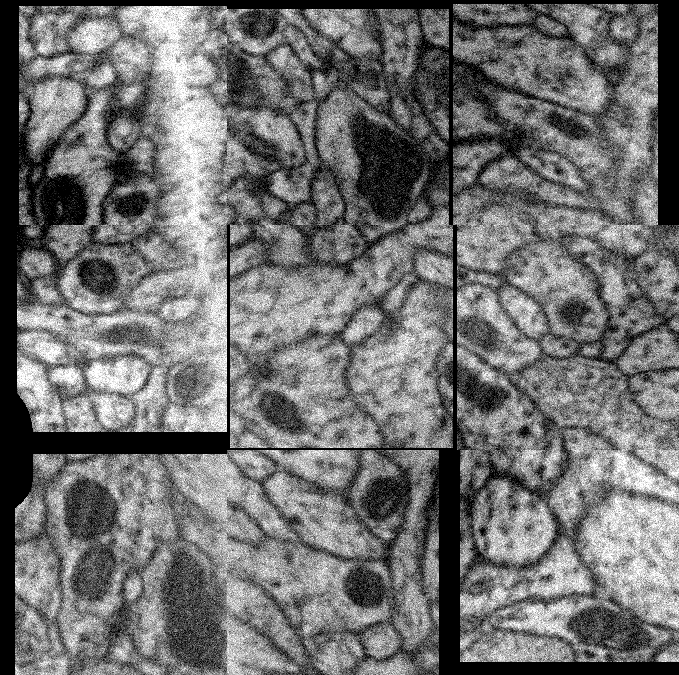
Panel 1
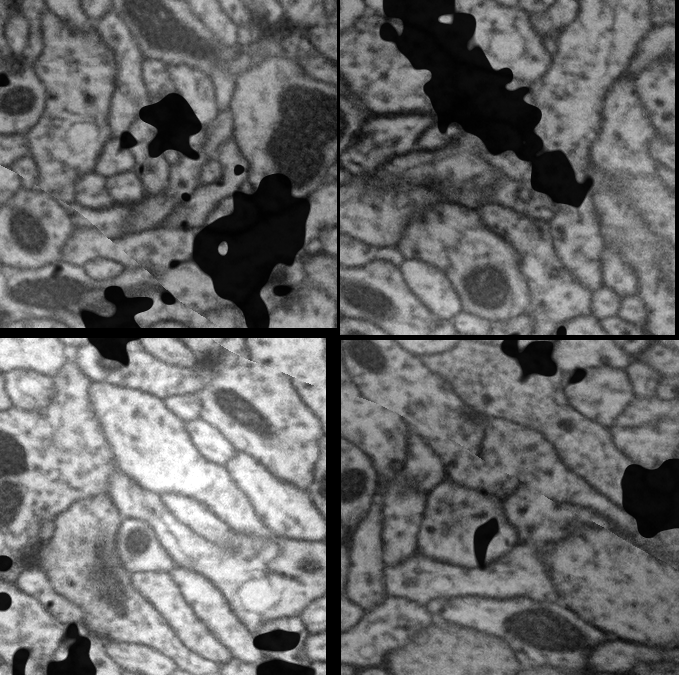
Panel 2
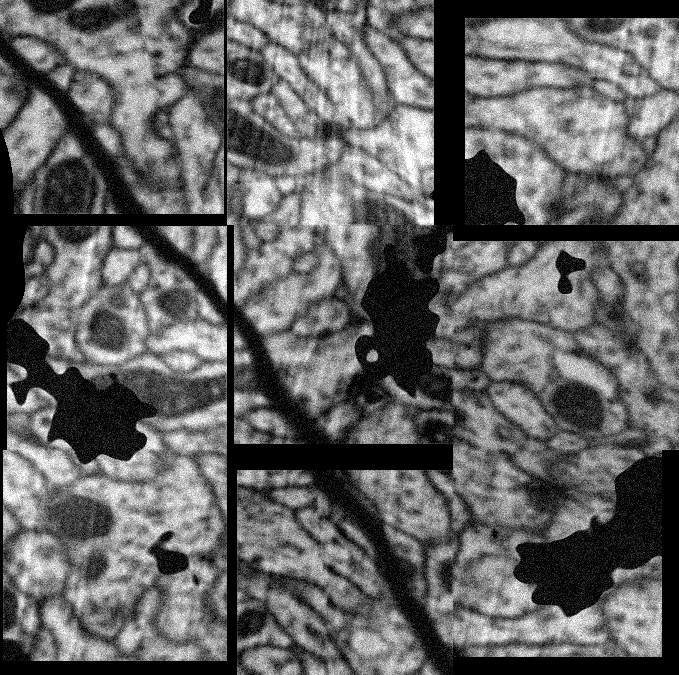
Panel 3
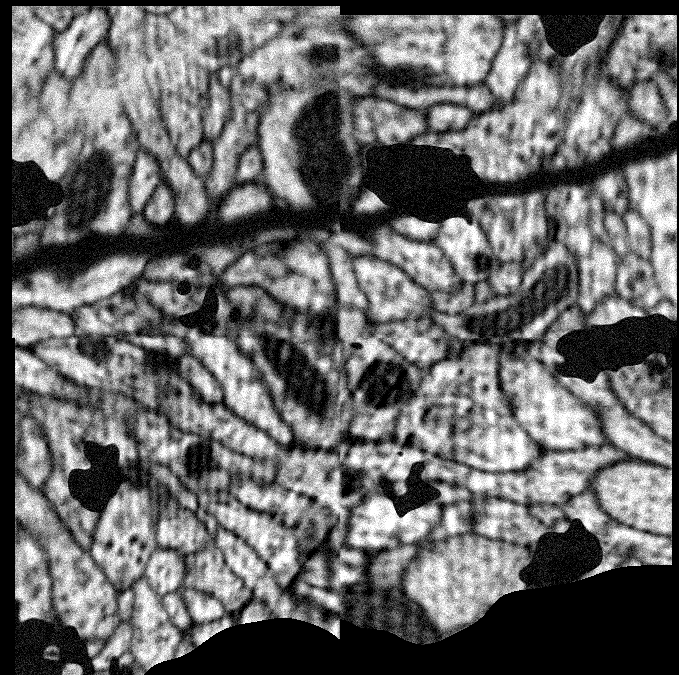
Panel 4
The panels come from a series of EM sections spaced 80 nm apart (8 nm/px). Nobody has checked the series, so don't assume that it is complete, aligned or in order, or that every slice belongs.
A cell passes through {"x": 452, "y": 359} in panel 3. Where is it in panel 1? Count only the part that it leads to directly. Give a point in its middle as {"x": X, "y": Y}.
{"x": 432, "y": 267}

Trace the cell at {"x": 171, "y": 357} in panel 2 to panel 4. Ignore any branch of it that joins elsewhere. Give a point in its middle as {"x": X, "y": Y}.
{"x": 164, "y": 265}

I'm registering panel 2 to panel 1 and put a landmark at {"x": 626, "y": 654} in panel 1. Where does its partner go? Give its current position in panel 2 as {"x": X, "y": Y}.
{"x": 571, "y": 655}

